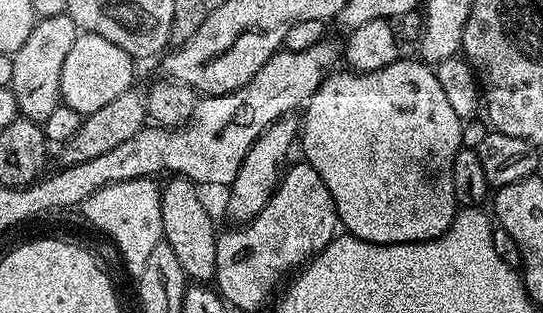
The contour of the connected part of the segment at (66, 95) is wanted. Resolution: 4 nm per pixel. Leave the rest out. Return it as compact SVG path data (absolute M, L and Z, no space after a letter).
M81 32L77 40L73 40L73 48L69 48L69 56L65 56L65 64L61 67L62 105L73 108L73 112L84 116L97 112L104 104L110 104L121 92L132 89L135 78L135 66L125 48L117 48L117 44L109 44L105 36Z

